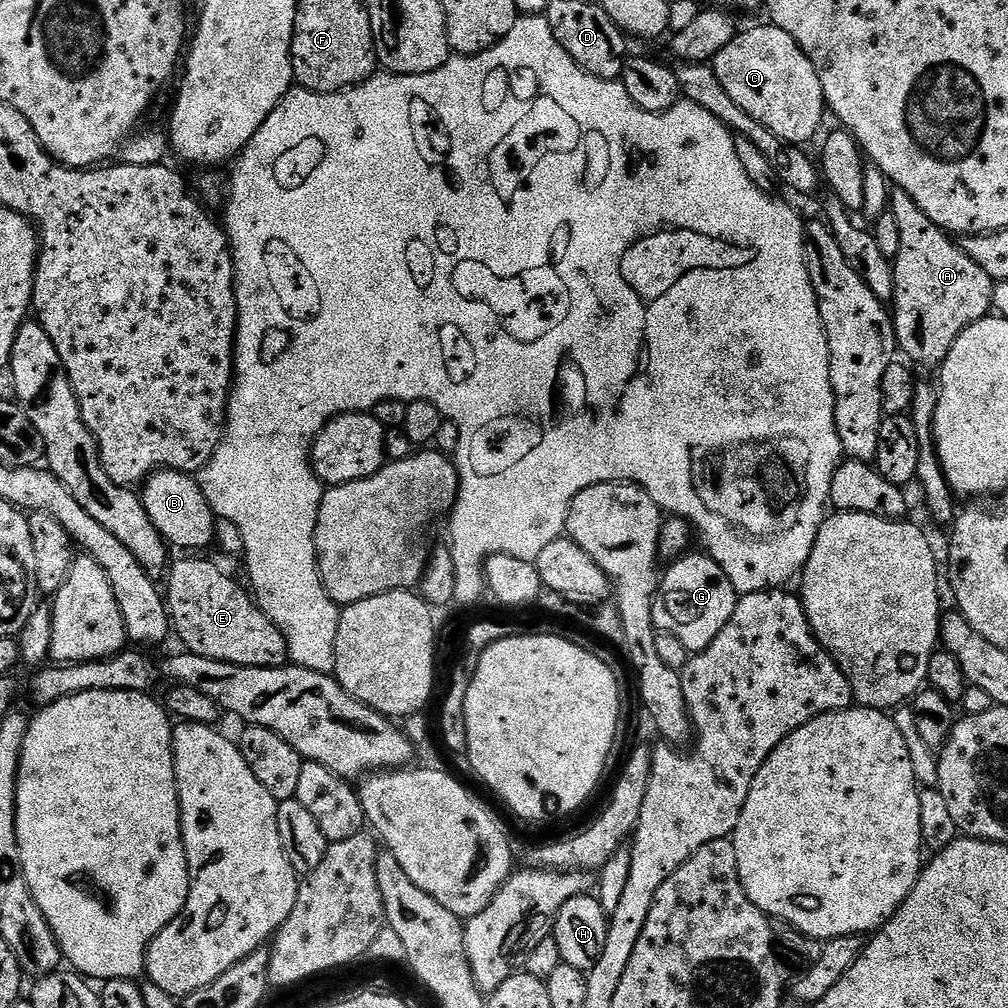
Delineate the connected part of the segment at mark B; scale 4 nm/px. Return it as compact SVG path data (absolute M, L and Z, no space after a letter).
M161 468L148 477L143 488L142 499L146 514L150 514L150 522L154 522L158 534L162 534L173 549L200 550L196 548L208 548L211 544L213 546L218 517L210 502L206 502L206 494L202 494L199 483L189 473Z

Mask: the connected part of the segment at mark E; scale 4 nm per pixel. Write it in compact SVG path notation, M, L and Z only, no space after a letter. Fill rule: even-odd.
M188 554L185 560L176 560L171 561L172 569L168 572L168 592L166 588L166 603L168 606L168 614L170 617L171 627L174 629L175 635L176 632L180 635L180 640L184 643L183 647L187 651L193 652L195 656L201 656L202 658L210 658L211 660L217 660L218 662L226 662L227 664L237 664L243 668L282 668L289 663L288 659L288 643L286 638L282 635L281 632L276 629L274 622L270 622L270 618L265 612L256 605L255 599L250 595L249 589L247 587L239 588L222 569L219 568L216 564L211 564L208 560L199 560L199 555Z

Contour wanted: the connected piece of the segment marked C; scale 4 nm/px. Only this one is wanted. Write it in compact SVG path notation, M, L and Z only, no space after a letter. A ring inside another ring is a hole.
M764 22L761 28L741 31L726 50L716 55L714 67L718 82L726 86L726 94L730 94L750 118L778 134L778 138L797 146L808 146L816 135L821 135L820 127L826 117L822 82L810 58L806 58L798 42L794 42L786 30Z

